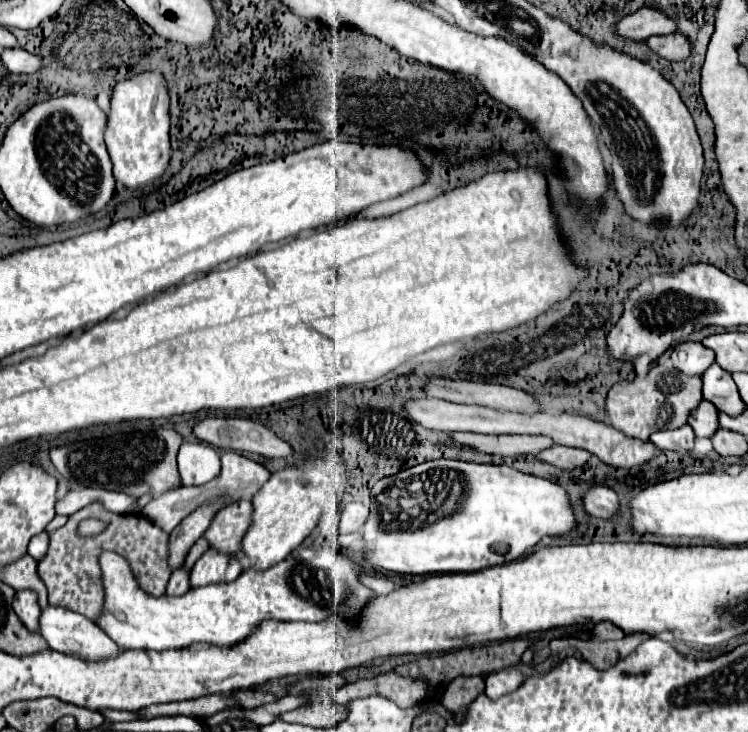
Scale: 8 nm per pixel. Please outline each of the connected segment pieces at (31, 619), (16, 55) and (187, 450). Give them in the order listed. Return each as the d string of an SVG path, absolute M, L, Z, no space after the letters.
M20 590L16 592L16 598L12 602L14 612L18 614L20 622L26 626L26 630L30 632L38 632L40 626L40 606L36 602L36 594L32 590Z
M22 48L4 50L2 52L2 62L14 74L34 74L34 72L38 72L38 70L44 68L42 58L30 54L30 52L22 50Z
M184 442L178 452L178 470L182 486L202 486L220 474L220 454L212 446Z

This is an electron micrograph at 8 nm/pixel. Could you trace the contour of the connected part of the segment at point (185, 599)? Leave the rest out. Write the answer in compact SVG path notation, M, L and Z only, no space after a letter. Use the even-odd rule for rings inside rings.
M102 552L100 568L104 578L106 604L96 624L122 650L164 652L190 648L194 644L228 648L250 638L264 620L324 622L330 616L358 620L366 604L376 596L358 580L358 570L346 556L338 556L336 560L332 560L332 564L306 564L302 560L290 558L282 560L282 564L276 564L274 568L268 568L266 572L244 570L238 580L230 584L210 584L196 590L190 590L188 572L180 568L170 576L170 582L166 586L168 596L160 598L146 596L146 592L138 588L138 582L134 580L122 556L114 552Z

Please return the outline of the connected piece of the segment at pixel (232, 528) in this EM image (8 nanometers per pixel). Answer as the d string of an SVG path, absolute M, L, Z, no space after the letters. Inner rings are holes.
M240 500L238 504L230 504L222 508L212 518L208 530L204 532L204 538L208 540L210 548L224 554L238 552L242 534L246 534L246 528L250 526L250 516L252 516L250 500Z

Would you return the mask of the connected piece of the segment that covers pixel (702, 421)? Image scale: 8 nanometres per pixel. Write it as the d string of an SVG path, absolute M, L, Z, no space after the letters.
M700 400L700 404L690 412L688 424L692 426L698 438L710 438L718 430L718 410L708 400Z

